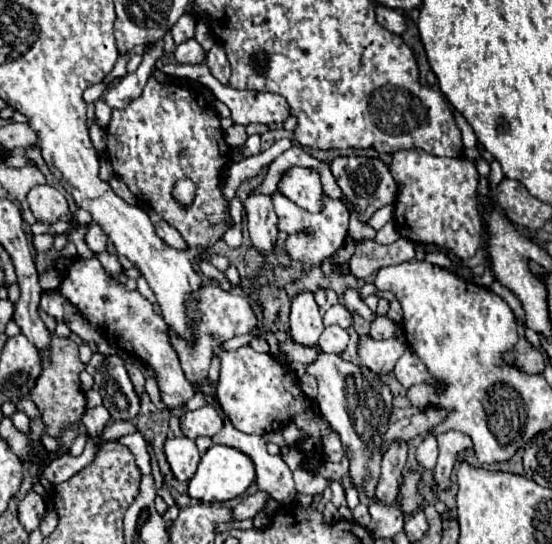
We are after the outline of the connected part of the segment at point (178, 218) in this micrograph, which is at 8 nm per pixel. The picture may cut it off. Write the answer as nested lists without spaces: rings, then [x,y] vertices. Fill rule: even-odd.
[[[150,77],[138,99],[134,99],[122,111],[112,111],[112,119],[106,127],[106,149],[114,173],[122,177],[122,181],[138,199],[148,203],[168,225],[178,229],[178,233],[186,239],[190,247],[212,247],[234,225],[228,213],[228,199],[222,195],[222,179],[226,167],[232,161],[232,149],[224,139],[216,109],[210,107],[210,103],[200,93],[194,93],[186,87],[178,87],[174,83],[160,83],[156,77]],[[184,177],[192,179],[198,185],[196,199],[188,209],[182,209],[170,195],[174,183]]]

